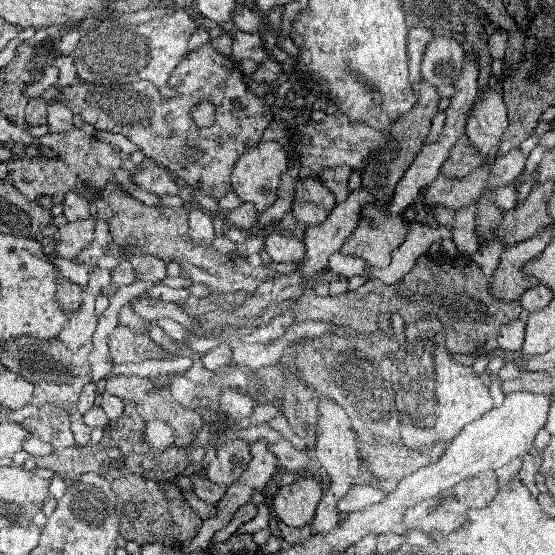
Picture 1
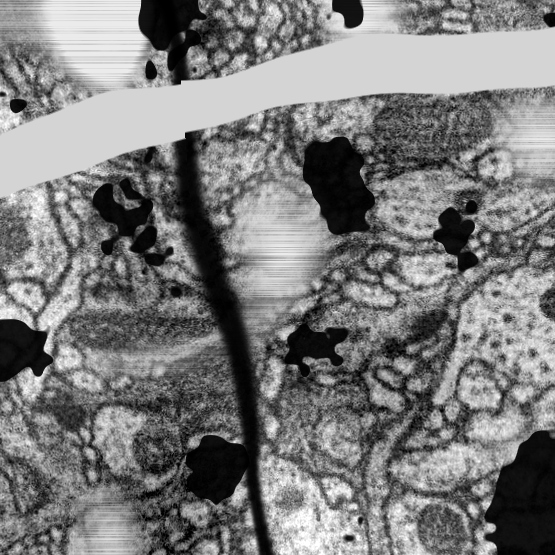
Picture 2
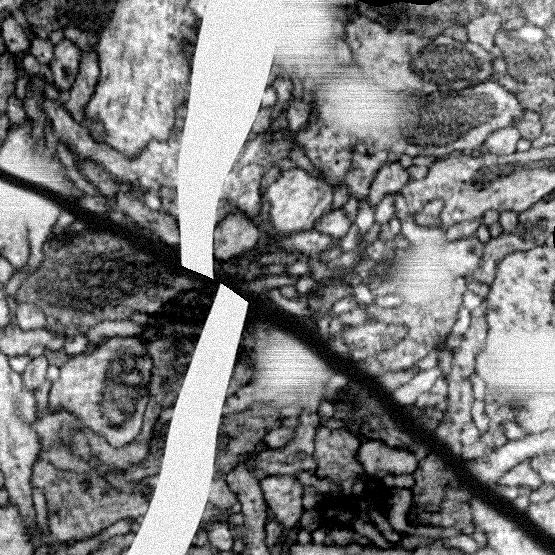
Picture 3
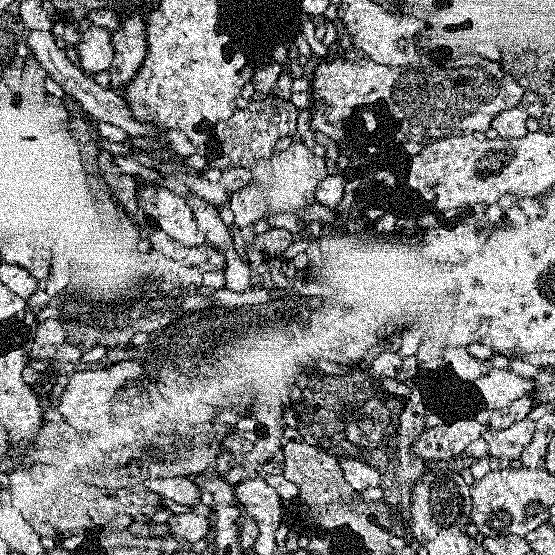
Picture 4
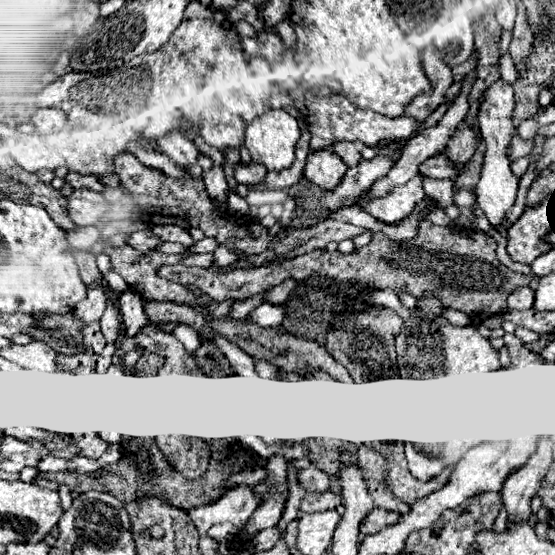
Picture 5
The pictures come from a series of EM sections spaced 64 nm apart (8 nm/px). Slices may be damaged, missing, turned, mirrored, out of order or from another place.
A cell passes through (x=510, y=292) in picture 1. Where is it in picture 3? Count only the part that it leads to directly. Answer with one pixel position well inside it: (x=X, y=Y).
(x=2, y=228)

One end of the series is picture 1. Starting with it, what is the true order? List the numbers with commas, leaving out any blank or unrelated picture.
1, 5, 3, 4, 2

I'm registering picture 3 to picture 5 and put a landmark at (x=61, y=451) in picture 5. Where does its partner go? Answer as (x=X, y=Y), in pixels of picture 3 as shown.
(x=524, y=461)

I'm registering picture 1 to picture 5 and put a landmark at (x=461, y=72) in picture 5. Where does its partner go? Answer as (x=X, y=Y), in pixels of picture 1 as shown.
(x=454, y=94)

